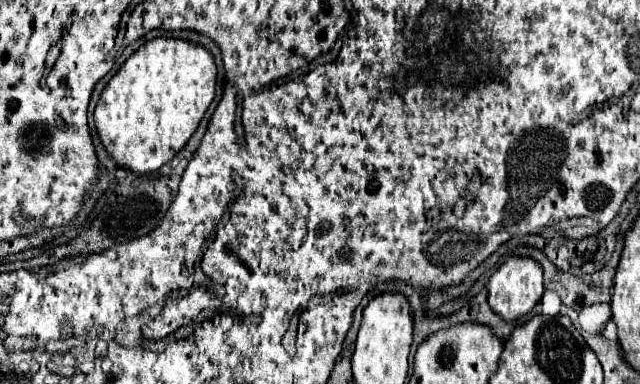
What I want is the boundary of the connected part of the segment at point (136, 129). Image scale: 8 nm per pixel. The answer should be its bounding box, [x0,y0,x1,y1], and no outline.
[95,37,215,173]

